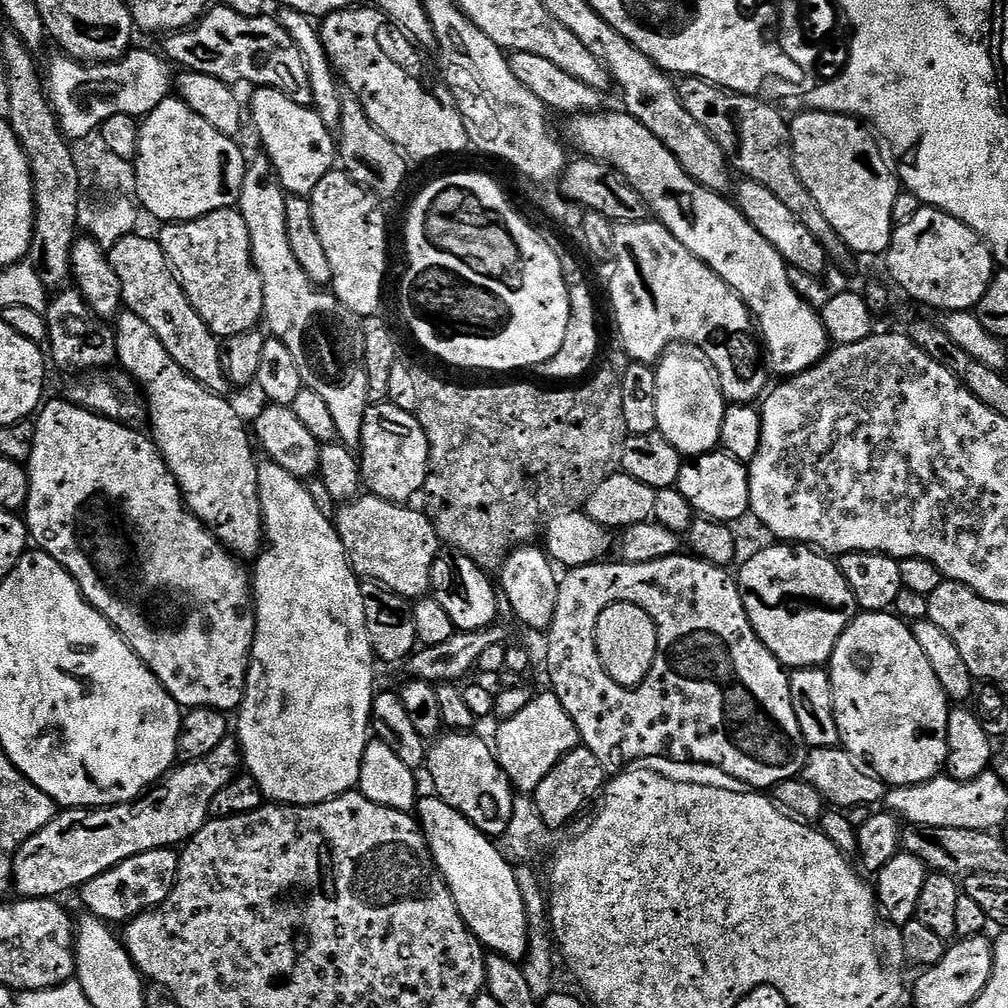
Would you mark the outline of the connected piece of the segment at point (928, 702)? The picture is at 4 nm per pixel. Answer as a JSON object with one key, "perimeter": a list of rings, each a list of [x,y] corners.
{"perimeter":[[[861,611],[846,626],[832,651],[830,661],[834,718],[840,744],[857,762],[863,762],[873,776],[892,788],[925,784],[941,775],[948,762],[946,722],[950,701],[942,690],[942,682],[922,654],[922,646],[914,642],[911,627],[891,611]]]}

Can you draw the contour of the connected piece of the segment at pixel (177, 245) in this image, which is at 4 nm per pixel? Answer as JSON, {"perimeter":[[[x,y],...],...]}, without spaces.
{"perimeter":[[[223,208],[197,220],[168,222],[161,228],[158,239],[168,263],[213,336],[223,338],[255,329],[264,314],[262,282],[252,265],[250,234],[240,211]]]}

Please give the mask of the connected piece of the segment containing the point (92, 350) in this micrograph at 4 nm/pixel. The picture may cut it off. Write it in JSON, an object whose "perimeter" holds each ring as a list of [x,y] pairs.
{"perimeter":[[[60,290],[49,299],[46,309],[48,338],[46,352],[60,368],[69,368],[72,374],[87,374],[104,370],[117,363],[116,333],[111,323],[92,313],[92,308],[81,298],[79,291]]]}

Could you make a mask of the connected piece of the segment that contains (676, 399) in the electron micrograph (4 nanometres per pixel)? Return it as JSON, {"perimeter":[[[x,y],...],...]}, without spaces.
{"perimeter":[[[669,350],[656,361],[656,377],[654,378],[654,406],[658,409],[656,431],[662,433],[666,442],[680,452],[681,457],[691,458],[705,456],[707,452],[717,451],[721,447],[722,418],[726,401],[720,383],[716,380],[716,372],[703,356],[692,350]]]}

